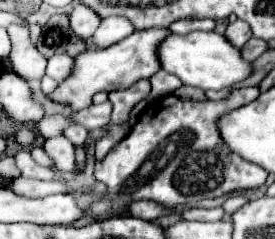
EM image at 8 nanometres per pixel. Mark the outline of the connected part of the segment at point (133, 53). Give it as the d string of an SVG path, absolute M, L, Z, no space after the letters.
M145 29L145 31L135 31L133 35L121 39L119 43L115 43L113 47L107 49L85 49L83 53L79 53L73 59L73 71L71 75L61 81L53 93L49 93L47 97L57 101L57 103L65 103L67 107L71 107L73 111L79 111L89 107L91 97L97 91L115 91L115 89L127 89L129 85L133 85L139 79L147 79L153 73L157 73L159 61L157 61L157 45L169 35L169 29Z

